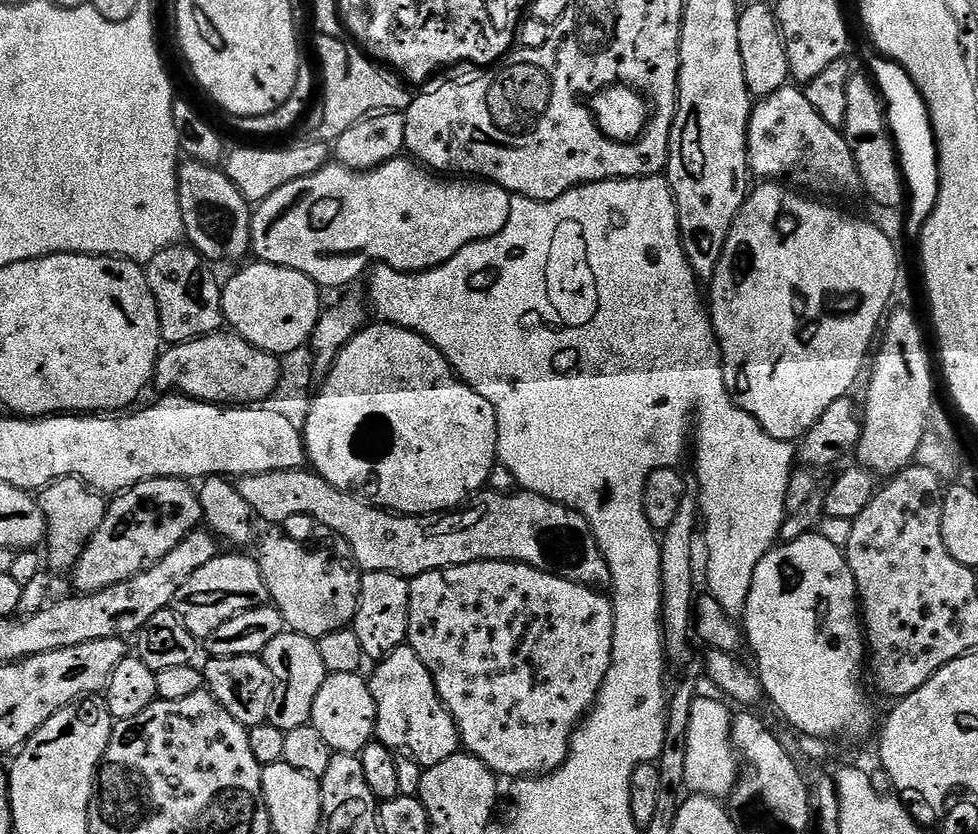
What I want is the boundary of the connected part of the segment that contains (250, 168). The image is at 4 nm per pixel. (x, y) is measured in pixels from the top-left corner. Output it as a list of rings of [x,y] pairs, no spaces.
[[[309,138],[305,144],[292,144],[289,148],[236,148],[227,153],[226,171],[230,182],[238,186],[244,199],[259,202],[270,198],[274,190],[294,182],[298,178],[306,178],[324,167],[330,160],[330,148],[327,143]]]

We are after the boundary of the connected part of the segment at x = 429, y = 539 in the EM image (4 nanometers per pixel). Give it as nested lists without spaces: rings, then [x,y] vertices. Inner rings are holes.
[[[286,470],[285,472],[267,472],[257,476],[239,477],[238,487],[242,498],[246,498],[249,508],[272,526],[284,526],[287,520],[295,516],[313,516],[324,528],[329,528],[336,536],[341,536],[352,551],[351,559],[361,573],[393,572],[405,578],[421,576],[430,570],[453,568],[463,564],[473,564],[479,560],[510,560],[517,564],[528,564],[543,572],[552,572],[555,576],[566,578],[570,582],[584,584],[588,588],[604,590],[612,583],[606,558],[594,538],[592,528],[586,518],[574,508],[559,504],[556,500],[547,500],[532,492],[523,490],[515,494],[484,490],[471,501],[469,506],[459,510],[437,512],[430,516],[402,516],[378,508],[367,500],[343,492],[330,482],[326,482],[314,470]]]

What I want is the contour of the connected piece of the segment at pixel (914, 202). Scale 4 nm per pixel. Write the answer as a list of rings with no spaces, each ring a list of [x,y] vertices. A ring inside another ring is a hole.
[[[880,56],[874,58],[870,74],[885,100],[889,131],[896,142],[900,169],[908,193],[910,216],[906,220],[906,228],[916,236],[923,231],[926,221],[937,204],[940,166],[937,162],[936,139],[933,136],[932,123],[924,99],[904,68],[887,58]]]

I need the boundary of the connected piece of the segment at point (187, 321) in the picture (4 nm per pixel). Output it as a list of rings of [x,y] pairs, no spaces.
[[[173,246],[158,253],[146,265],[148,285],[156,299],[160,338],[165,345],[185,344],[225,327],[222,288],[207,268],[205,257],[191,246]]]

